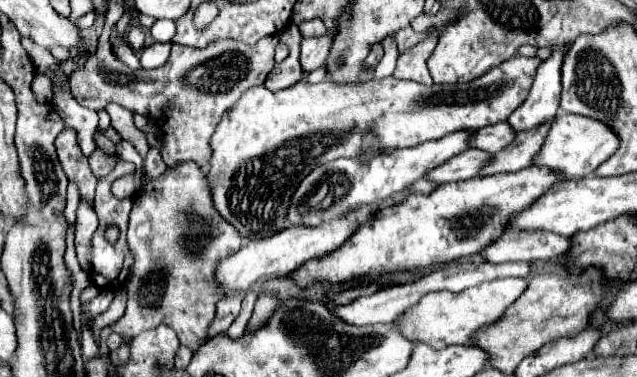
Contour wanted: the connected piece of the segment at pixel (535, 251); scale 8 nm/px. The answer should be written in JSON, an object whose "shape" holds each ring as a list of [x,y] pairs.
{"shape":[[[505,232],[495,242],[487,244],[479,254],[485,262],[537,262],[563,256],[571,246],[569,238],[561,238],[553,232]]]}

